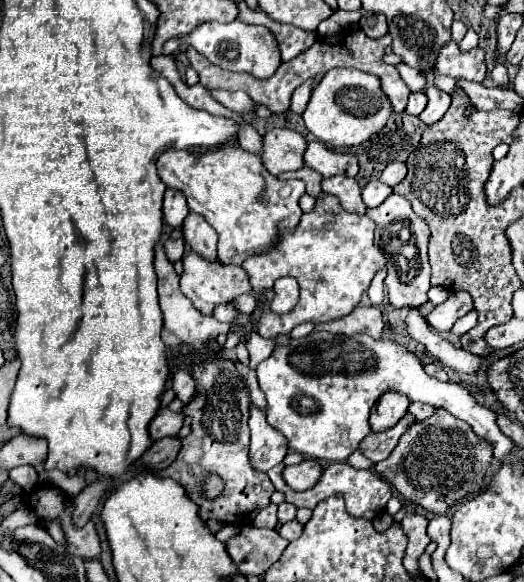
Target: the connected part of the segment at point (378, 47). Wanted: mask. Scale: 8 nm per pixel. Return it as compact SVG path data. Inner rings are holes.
M344 30L336 36L328 36L328 38L318 38L308 50L304 50L300 56L296 56L294 60L290 62L282 62L280 68L276 70L276 74L272 78L268 78L268 82L260 82L248 74L232 74L228 70L222 70L214 64L210 64L198 50L188 50L186 56L190 58L190 64L192 68L198 72L200 76L200 84L210 88L210 90L244 90L254 102L258 104L264 104L268 106L274 114L284 114L288 112L290 108L290 100L292 100L292 92L308 78L314 78L316 82L332 68L356 68L356 70L362 70L362 72L368 72L368 74L376 74L382 82L382 90L386 92L386 96L390 98L392 102L392 108L394 112L404 112L406 108L406 102L408 102L408 96L410 96L410 88L404 84L404 80L400 78L400 74L396 72L394 66L386 66L382 64L382 54L386 50L386 46L390 44L392 38L384 36L384 38L378 38L378 40L372 40L368 38L362 30L354 32L354 30Z

